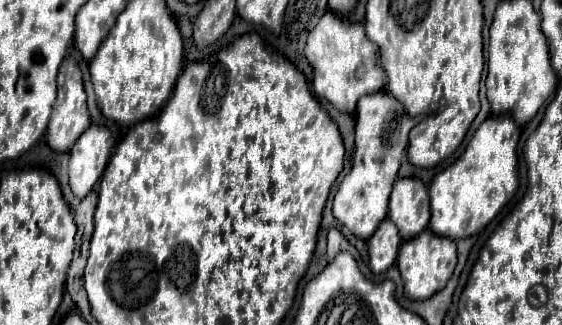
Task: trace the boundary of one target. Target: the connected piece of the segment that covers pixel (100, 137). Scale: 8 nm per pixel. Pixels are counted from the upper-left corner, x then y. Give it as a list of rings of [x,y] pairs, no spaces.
[[[91,126],[71,150],[69,186],[77,198],[85,198],[101,178],[115,140],[105,126]]]

